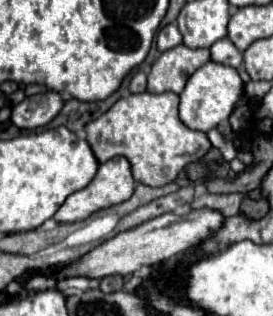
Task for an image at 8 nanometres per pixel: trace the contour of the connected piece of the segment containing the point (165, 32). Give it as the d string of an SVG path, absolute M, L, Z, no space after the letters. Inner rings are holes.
M172 22L172 24L164 26L160 30L160 34L158 34L158 50L164 52L164 50L170 50L170 48L174 48L178 44L182 44L182 34L180 34L178 26Z

